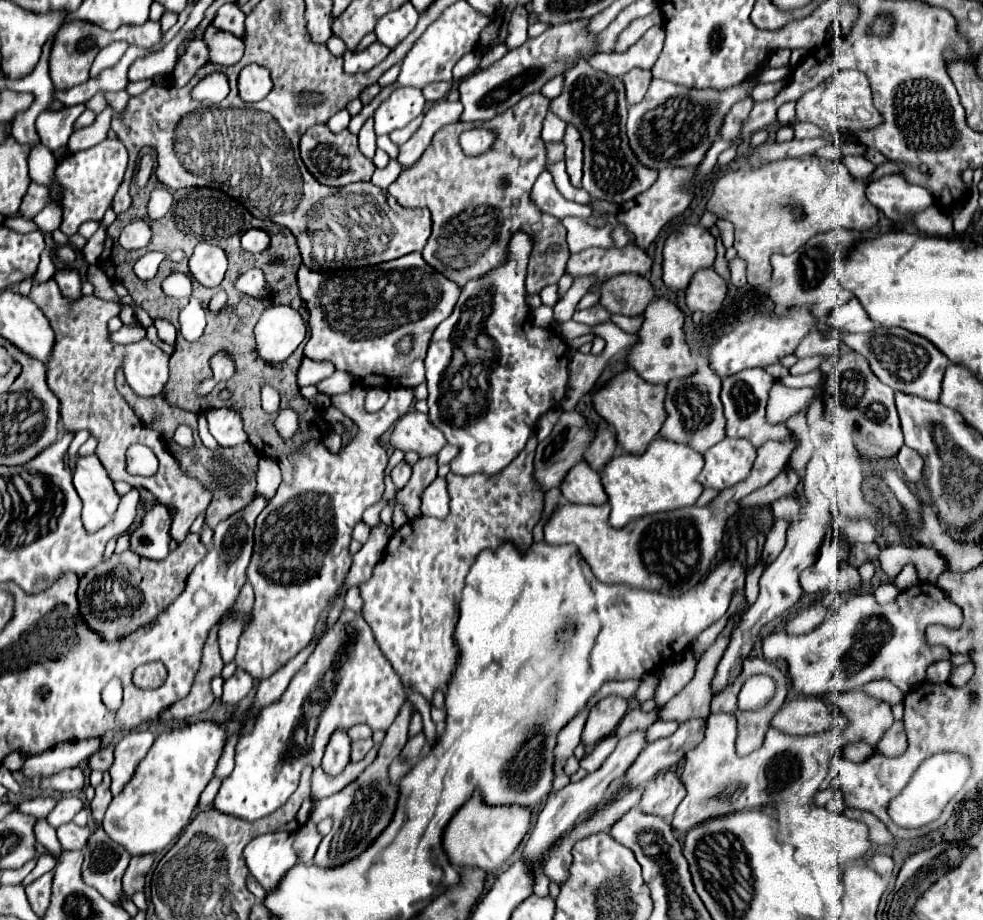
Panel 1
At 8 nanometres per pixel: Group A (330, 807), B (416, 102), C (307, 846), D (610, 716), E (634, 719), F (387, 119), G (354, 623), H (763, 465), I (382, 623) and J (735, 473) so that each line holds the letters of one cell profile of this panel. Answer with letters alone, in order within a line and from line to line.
A
B F
C
D
E
G
H
I
J

